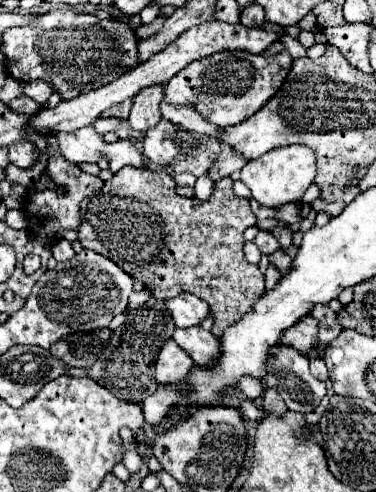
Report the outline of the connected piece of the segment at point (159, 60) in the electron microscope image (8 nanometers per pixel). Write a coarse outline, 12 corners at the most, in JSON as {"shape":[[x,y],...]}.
{"shape":[[200,23],[104,87],[40,111],[38,131],[76,131],[152,83],[220,51],[260,55],[282,33]]}

